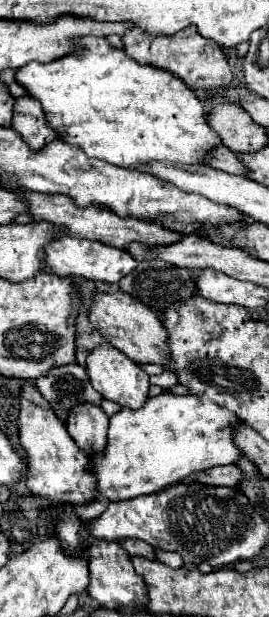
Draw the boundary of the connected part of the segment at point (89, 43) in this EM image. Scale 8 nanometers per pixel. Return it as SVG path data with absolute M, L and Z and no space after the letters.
M82 36L74 42L74 52L48 64L30 62L16 70L16 82L22 84L28 96L42 102L48 126L60 134L62 142L80 148L90 158L98 158L122 168L134 170L138 162L198 162L206 158L206 150L222 144L220 138L206 126L202 102L180 78L166 70L142 66L124 54L122 48L110 46L104 38Z

